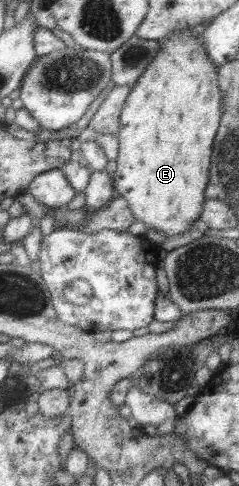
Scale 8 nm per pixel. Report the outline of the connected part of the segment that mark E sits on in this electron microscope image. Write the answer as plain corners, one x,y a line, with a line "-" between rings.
190,28
177,30
177,32
171,32
165,40
158,41
161,46
159,46
159,50
157,50
153,62
149,62
149,66
143,70
143,74
139,76
139,80
130,88
123,109
120,112
119,130
116,133
118,138
117,168
115,168
115,174
110,176
114,190
119,196
122,196
126,200
136,220
143,222
144,226
147,228
154,228
159,232
165,233
167,237
187,231
188,226
193,220
198,218
201,212
202,202
205,200
204,188
209,180
213,139
215,138
220,115
222,114
221,97
217,84
217,67
209,58
205,58
205,50
203,50
203,44
201,44
201,37
197,35
194,36
189,31

